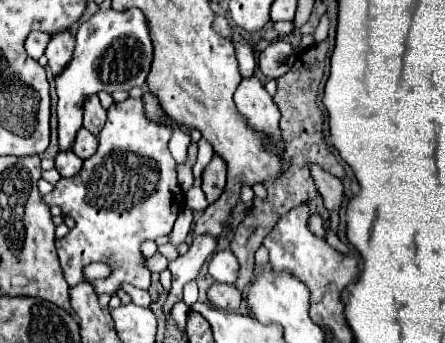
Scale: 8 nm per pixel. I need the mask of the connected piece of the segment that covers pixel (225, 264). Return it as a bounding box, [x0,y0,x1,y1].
[208,251,238,283]

